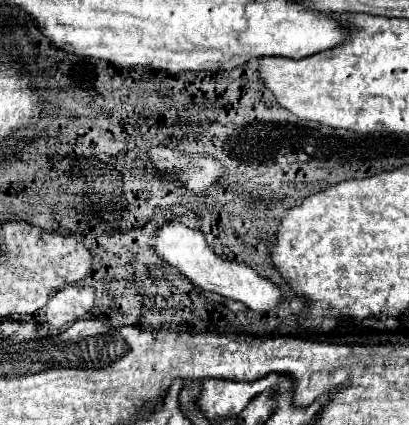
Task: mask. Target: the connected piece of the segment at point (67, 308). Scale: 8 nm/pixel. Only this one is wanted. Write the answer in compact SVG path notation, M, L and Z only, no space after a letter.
M69 285L51 295L45 307L47 323L51 327L63 327L75 319L89 315L93 305L95 305L95 293L91 287Z

